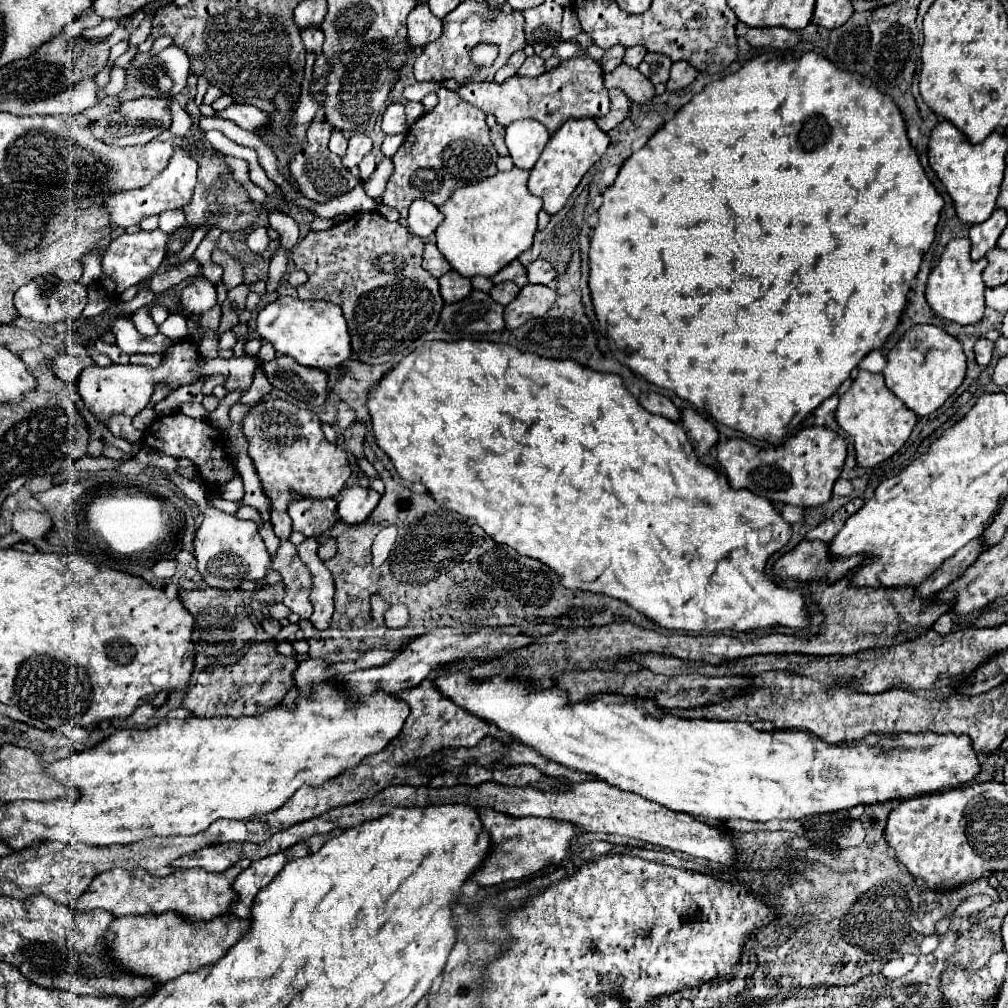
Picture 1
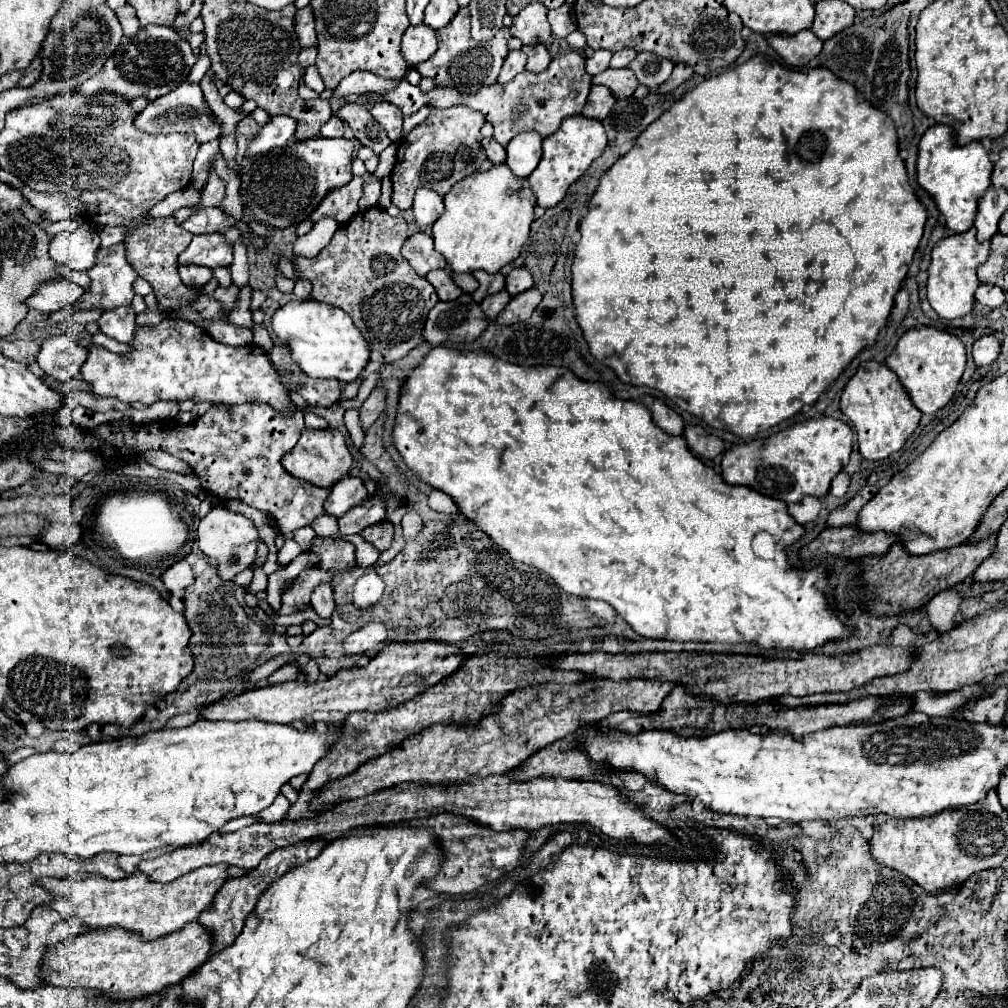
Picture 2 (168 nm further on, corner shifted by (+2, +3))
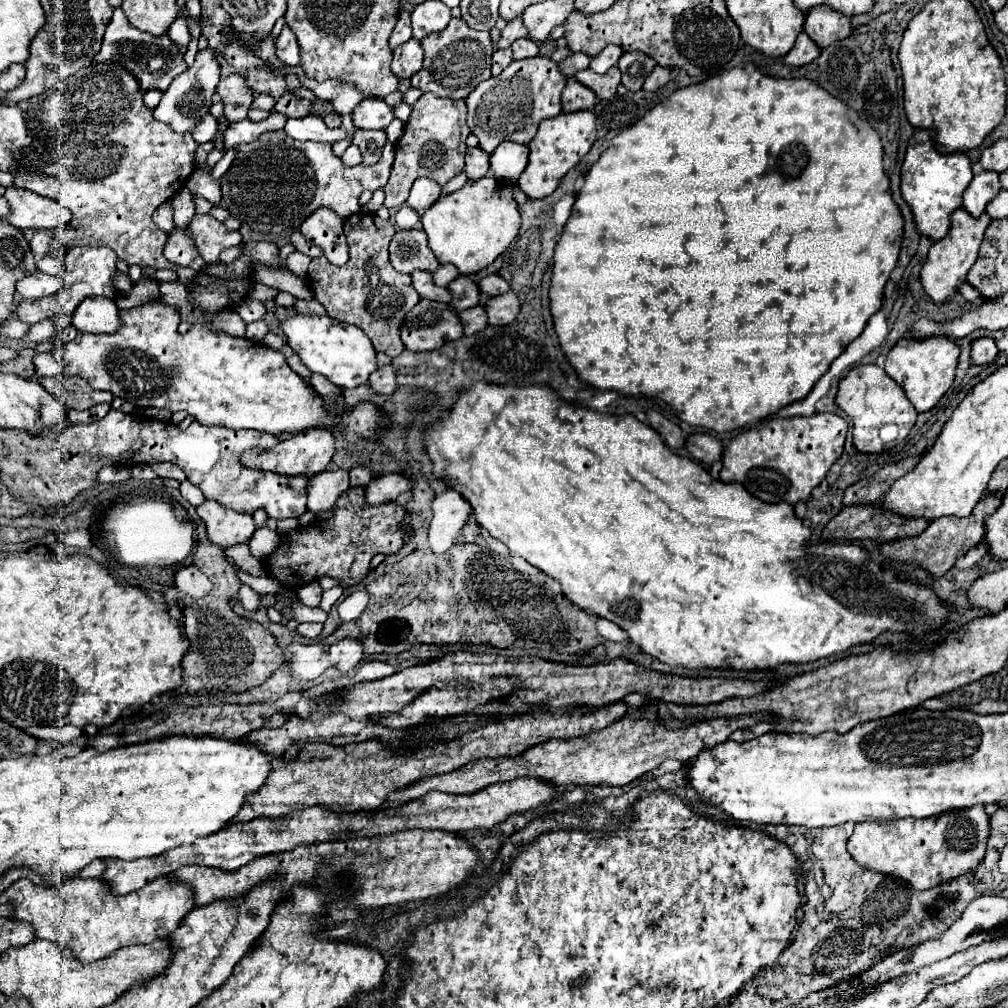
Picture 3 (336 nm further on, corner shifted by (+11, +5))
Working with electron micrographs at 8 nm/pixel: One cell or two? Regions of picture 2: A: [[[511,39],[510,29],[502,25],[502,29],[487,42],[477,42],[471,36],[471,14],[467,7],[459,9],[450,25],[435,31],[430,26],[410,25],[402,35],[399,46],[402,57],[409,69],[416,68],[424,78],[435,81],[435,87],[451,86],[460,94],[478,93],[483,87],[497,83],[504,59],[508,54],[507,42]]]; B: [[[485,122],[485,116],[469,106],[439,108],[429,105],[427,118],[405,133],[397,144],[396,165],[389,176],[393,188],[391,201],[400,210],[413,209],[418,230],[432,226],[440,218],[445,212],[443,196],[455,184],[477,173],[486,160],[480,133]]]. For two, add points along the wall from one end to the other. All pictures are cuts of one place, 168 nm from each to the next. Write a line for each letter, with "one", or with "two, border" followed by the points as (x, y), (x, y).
A: two, border (436, 31), (435, 51), (428, 59), (414, 67)
B: two, border (442, 196), (430, 187), (419, 187), (414, 192), (412, 207)

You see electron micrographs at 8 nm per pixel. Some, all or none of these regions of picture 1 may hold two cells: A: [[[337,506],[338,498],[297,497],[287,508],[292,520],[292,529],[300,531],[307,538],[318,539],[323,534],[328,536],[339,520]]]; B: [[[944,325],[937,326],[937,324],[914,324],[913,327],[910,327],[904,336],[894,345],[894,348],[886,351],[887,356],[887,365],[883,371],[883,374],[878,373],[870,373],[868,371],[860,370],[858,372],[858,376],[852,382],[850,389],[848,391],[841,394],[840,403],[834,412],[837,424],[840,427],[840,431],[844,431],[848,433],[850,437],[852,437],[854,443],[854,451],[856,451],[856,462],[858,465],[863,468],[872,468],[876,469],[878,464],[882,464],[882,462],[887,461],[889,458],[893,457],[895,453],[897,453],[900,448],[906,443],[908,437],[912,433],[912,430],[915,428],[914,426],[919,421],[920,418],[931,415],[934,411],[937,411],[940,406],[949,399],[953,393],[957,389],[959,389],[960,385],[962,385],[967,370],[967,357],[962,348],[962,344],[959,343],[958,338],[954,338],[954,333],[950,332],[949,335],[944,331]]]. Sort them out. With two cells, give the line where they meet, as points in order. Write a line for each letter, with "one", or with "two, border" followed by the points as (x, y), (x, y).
A: one
B: two, border (883, 374), (885, 384), (919, 418)

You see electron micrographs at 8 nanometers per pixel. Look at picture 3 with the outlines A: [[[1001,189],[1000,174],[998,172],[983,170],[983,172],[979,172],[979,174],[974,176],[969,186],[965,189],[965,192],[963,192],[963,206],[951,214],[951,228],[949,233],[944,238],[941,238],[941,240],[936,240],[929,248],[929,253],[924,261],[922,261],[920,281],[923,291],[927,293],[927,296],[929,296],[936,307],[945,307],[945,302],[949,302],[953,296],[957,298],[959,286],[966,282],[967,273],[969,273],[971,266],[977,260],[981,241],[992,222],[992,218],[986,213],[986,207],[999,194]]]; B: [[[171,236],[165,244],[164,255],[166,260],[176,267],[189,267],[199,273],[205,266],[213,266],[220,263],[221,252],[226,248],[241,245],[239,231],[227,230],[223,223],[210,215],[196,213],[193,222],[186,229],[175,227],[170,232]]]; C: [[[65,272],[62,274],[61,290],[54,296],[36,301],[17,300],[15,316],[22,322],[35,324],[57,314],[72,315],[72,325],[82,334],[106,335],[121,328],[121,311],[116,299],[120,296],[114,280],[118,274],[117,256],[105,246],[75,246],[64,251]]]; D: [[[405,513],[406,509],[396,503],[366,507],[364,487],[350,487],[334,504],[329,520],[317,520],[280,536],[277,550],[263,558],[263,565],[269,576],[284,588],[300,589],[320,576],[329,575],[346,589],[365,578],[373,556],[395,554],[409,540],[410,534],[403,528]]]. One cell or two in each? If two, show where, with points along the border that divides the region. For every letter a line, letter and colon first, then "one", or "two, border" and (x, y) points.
A: two, border (962, 206), (974, 217), (985, 213)
B: two, border (186, 229), (187, 234), (192, 239), (206, 265)
C: two, border (115, 300), (105, 296), (89, 296), (77, 306), (72, 315)
D: one

